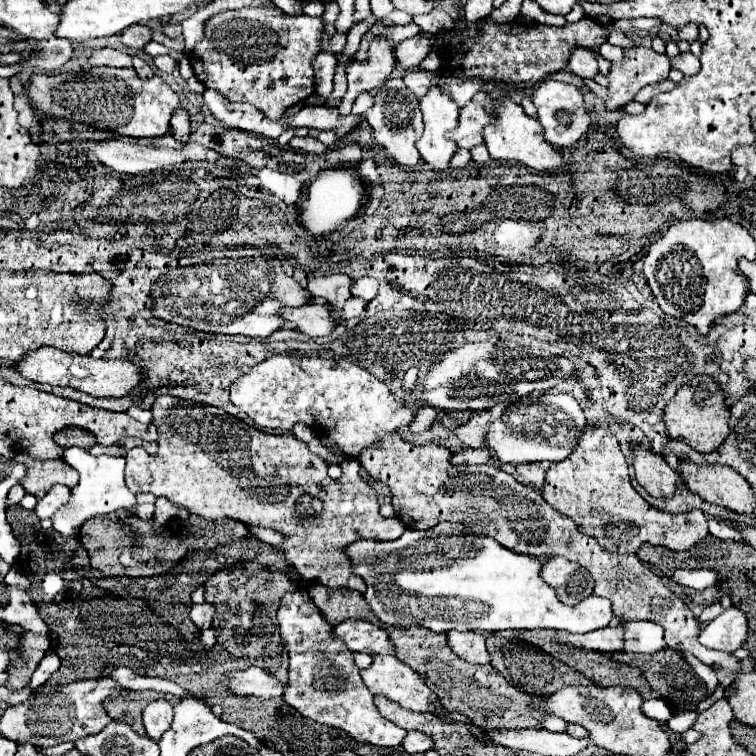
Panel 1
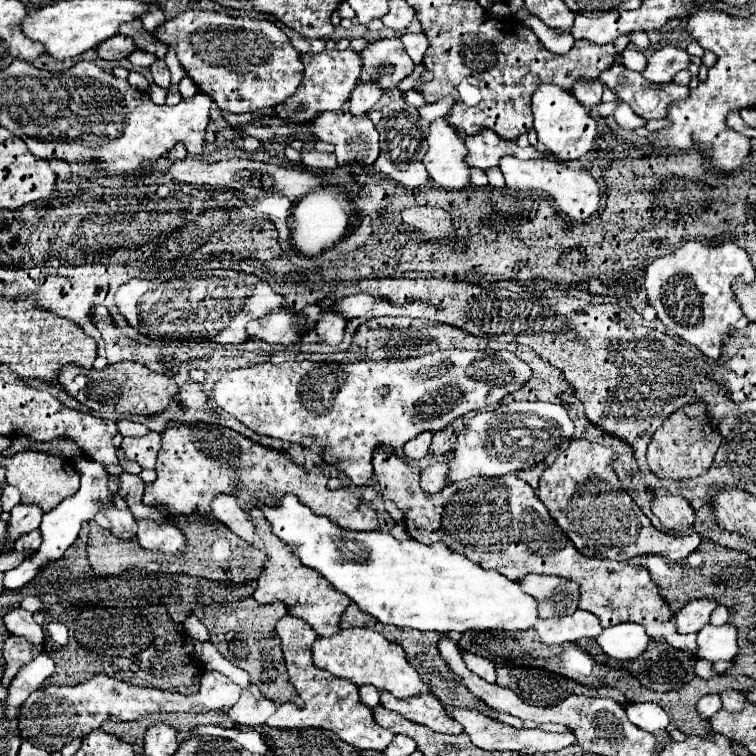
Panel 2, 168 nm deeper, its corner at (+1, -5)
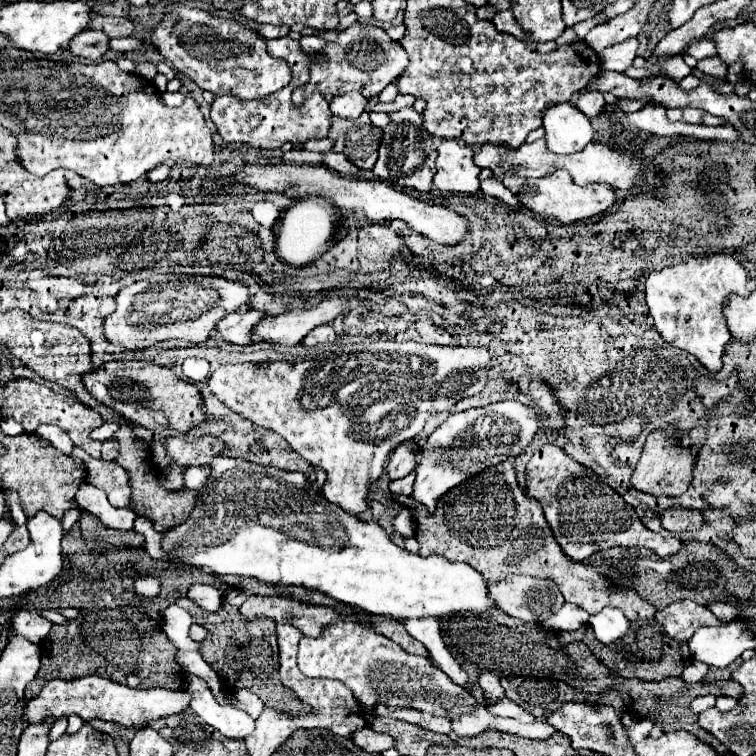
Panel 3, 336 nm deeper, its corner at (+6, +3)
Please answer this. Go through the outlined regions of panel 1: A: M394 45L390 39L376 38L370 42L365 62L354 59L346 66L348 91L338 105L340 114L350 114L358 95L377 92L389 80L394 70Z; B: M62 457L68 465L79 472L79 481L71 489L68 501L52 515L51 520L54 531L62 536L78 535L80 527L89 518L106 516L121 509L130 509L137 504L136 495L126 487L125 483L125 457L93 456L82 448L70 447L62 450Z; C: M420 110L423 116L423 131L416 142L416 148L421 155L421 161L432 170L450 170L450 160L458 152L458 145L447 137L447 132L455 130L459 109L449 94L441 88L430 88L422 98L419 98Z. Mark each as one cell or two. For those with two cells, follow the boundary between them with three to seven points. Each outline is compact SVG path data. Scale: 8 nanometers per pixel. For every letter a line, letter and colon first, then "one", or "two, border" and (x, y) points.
A: one
B: one
C: one

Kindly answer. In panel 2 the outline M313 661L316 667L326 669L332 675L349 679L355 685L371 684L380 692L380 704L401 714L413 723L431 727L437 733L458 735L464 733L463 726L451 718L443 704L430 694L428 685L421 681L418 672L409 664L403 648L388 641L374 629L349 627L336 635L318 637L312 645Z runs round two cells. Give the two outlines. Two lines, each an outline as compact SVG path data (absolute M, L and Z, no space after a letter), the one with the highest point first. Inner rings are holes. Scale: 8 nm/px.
M349 627L339 630L336 635L318 637L312 645L312 653L316 667L349 679L355 685L371 684L379 692L387 690L401 699L429 692L428 685L421 681L416 669L407 661L403 648L388 641L374 629Z
M384 690L380 691L380 704L385 709L401 714L402 718L410 722L431 727L437 733L448 735L464 733L461 723L451 718L443 704L430 692L401 699Z

